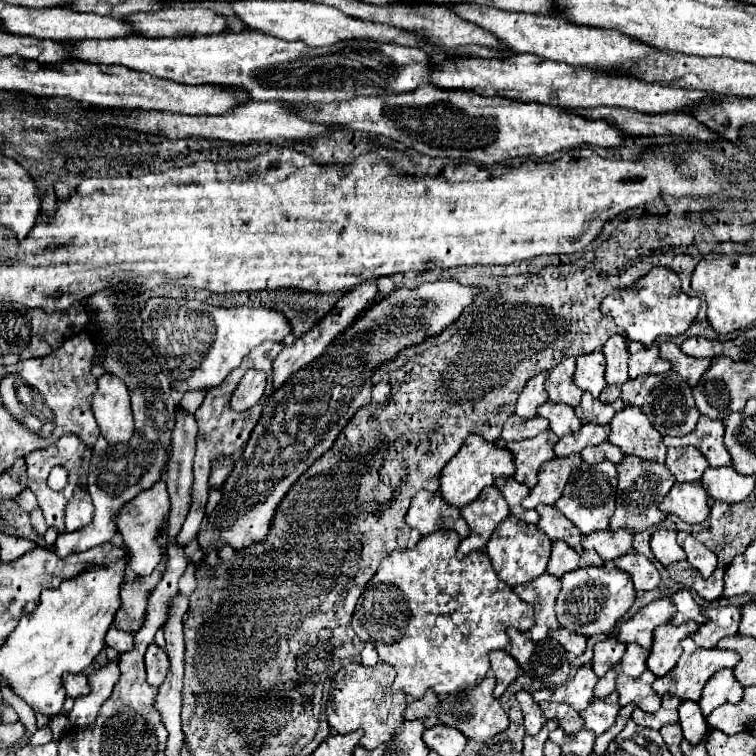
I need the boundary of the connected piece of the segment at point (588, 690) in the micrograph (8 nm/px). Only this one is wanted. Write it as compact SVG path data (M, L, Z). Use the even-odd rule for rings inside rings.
M581 666L577 668L575 676L559 686L557 690L539 690L539 692L533 692L533 698L535 702L543 702L543 700L549 700L549 702L565 702L569 706L573 706L577 712L585 710L591 700L593 700L593 686L597 684L597 676L595 672L591 670L591 666Z

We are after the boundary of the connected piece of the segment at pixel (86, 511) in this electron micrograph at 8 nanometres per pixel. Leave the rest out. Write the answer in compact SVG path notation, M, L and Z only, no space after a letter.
M77 486L73 492L73 498L69 500L67 510L65 510L65 530L75 532L75 530L91 524L91 520L93 520L91 496L81 486Z

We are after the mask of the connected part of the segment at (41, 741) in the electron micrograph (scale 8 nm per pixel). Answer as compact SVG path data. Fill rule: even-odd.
M47 725L44 728L38 729L33 734L28 744L31 744L31 746L44 745L52 741L52 737L53 736L52 736L52 731L50 729L50 726Z

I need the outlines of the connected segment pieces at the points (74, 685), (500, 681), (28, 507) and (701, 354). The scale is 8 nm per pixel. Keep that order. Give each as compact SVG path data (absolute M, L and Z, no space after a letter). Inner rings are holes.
M65 674L63 680L65 680L67 696L79 698L79 696L89 694L89 682L87 682L87 676L85 674Z
M503 650L491 652L489 662L491 662L491 670L495 672L495 678L497 678L497 686L493 690L493 696L501 698L501 694L507 690L507 686L517 678L519 664Z
M25 488L17 498L17 504L25 510L25 512L31 512L35 506L37 506L37 500L35 500L35 494L29 490L29 488Z
M687 338L681 344L681 350L693 358L713 358L713 356L717 356L715 348L717 348L715 342L707 340L707 338Z

